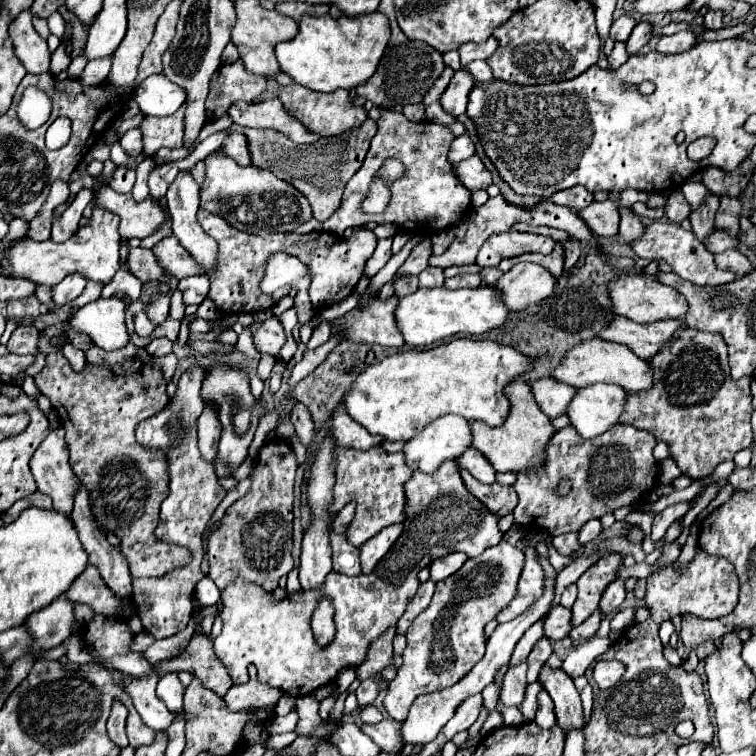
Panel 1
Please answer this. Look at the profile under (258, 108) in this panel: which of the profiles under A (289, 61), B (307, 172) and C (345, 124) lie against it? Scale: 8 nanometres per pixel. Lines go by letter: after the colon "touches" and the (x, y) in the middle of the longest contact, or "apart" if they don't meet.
A: apart
B: touches (276, 130)
C: touches (296, 118)

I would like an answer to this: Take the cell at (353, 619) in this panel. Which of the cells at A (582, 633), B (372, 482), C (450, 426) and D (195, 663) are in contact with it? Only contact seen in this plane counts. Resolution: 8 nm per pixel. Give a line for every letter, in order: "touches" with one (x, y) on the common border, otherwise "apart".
A: apart
B: touches (405, 497)
C: touches (433, 470)
D: touches (222, 663)

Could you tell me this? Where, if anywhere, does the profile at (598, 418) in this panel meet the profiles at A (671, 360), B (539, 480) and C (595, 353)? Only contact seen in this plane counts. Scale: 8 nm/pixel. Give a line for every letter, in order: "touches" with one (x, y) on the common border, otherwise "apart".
A: touches (624, 408)
B: touches (595, 436)
C: touches (605, 383)

